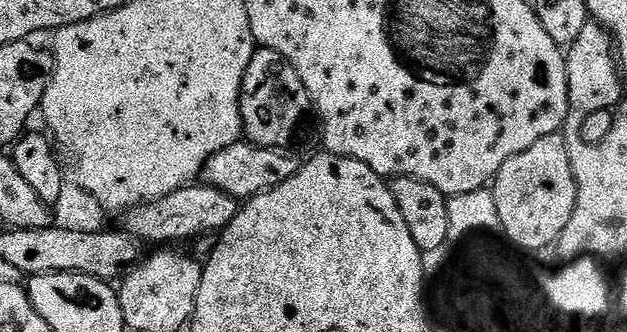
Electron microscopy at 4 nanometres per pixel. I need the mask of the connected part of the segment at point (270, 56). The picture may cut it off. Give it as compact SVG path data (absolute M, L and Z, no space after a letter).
M257 49L240 90L240 120L244 122L247 142L260 147L291 148L296 134L307 129L308 115L310 119L312 114L312 102L298 73L276 51Z

